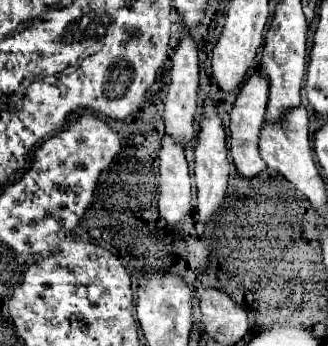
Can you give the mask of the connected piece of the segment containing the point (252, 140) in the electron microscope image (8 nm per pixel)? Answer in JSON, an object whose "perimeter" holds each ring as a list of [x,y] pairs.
{"perimeter":[[[253,74],[243,82],[243,86],[237,94],[237,100],[235,100],[233,110],[231,110],[231,124],[229,124],[231,156],[233,156],[233,162],[237,166],[239,176],[247,182],[257,178],[259,172],[263,172],[267,168],[267,164],[259,156],[259,132],[261,132],[261,126],[265,120],[265,108],[267,108],[267,80],[263,76]]]}

